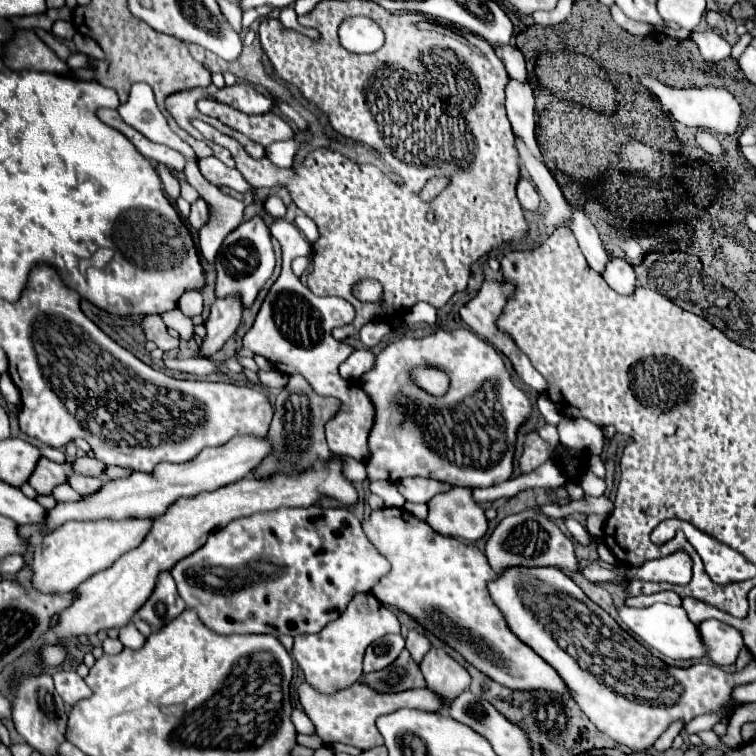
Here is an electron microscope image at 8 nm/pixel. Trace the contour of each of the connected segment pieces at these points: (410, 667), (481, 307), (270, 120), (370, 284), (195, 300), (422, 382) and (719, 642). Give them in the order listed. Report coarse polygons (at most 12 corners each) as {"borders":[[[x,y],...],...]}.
{"borders":[[[406,650],[388,668],[364,674],[378,692],[402,692],[426,684]],[[484,282],[462,320],[510,358],[526,386],[544,394],[546,380],[506,332],[496,328],[516,286]],[[200,100],[202,114],[250,136],[262,146],[292,138],[274,112],[242,114],[216,100]],[[376,280],[354,284],[354,296],[364,304],[382,304]],[[184,292],[178,308],[188,318],[202,314],[202,296]],[[416,366],[412,380],[432,396],[444,396],[450,386],[446,372]],[[718,620],[700,622],[706,658],[734,664],[742,634]]]}

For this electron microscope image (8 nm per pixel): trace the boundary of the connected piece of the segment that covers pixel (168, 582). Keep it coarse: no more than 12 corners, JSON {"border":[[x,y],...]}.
{"border":[[160,572],[138,616],[160,630],[186,610],[170,572]]}

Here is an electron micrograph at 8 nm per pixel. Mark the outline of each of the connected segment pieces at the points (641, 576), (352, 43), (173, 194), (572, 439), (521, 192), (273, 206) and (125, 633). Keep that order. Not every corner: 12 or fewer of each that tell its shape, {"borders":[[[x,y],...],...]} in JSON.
{"borders":[[[686,552],[626,566],[628,580],[688,584]],[[362,24],[338,28],[340,44],[352,54],[372,54],[384,36]],[[158,164],[168,198],[174,202],[180,196],[180,182],[172,168]],[[563,419],[558,424],[560,444],[602,452],[602,428],[590,420]],[[518,180],[516,194],[524,210],[534,212],[540,196],[528,180]],[[268,196],[264,210],[272,218],[282,218],[286,210],[278,196]],[[134,622],[118,628],[126,648],[142,648],[146,638]]]}

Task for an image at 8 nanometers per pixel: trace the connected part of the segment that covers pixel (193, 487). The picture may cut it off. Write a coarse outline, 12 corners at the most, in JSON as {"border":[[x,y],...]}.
{"border":[[236,436],[184,464],[106,480],[80,502],[58,502],[44,528],[66,520],[162,516],[178,498],[254,472],[270,436]]}

